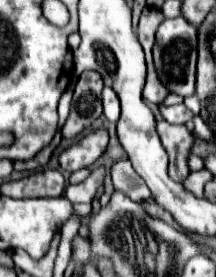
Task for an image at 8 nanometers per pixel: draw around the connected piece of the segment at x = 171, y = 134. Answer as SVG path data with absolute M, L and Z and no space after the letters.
M166 120L156 122L156 132L170 156L170 166L168 166L168 176L176 182L184 182L186 176L190 174L188 170L188 154L192 148L192 132L186 126L172 126Z

